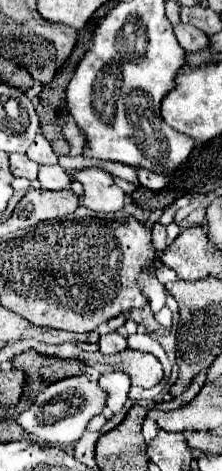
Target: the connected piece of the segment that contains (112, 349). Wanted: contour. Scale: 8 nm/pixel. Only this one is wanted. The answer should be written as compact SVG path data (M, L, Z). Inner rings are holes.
M117 332L101 334L101 338L99 338L99 350L103 354L115 354L115 352L119 352L123 348L127 348L127 340L121 334L117 334Z

